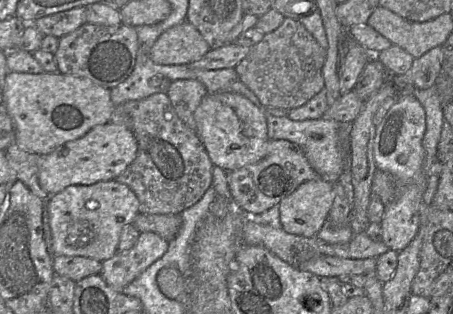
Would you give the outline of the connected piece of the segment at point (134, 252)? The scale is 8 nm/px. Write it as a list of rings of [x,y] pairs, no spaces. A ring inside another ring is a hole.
[[[154,232],[139,233],[137,242],[127,251],[117,251],[102,262],[100,274],[114,290],[123,289],[138,277],[147,267],[163,256],[168,241]]]

